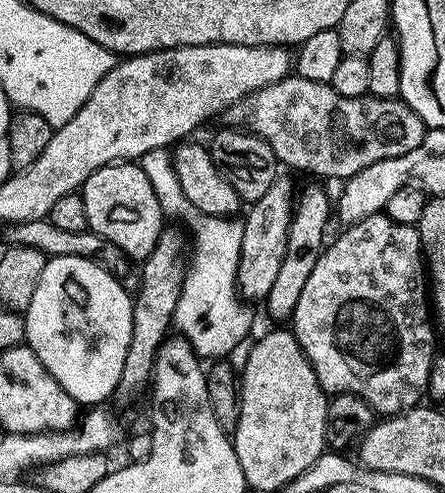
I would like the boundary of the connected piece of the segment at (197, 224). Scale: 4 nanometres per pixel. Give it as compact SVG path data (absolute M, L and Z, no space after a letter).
M156 148L154 152L148 152L141 157L139 163L141 169L147 174L147 182L151 182L151 190L161 203L162 213L166 217L174 216L174 221L180 222L191 233L191 259L189 268L185 272L183 290L179 294L179 306L175 306L173 322L176 331L192 346L198 357L225 358L233 352L245 339L250 339L249 331L253 328L253 312L243 303L242 297L237 291L237 271L239 270L239 258L243 246L243 223L240 219L227 216L206 216L198 212L195 205L188 201L183 194L176 168L173 165L174 157L166 149Z

